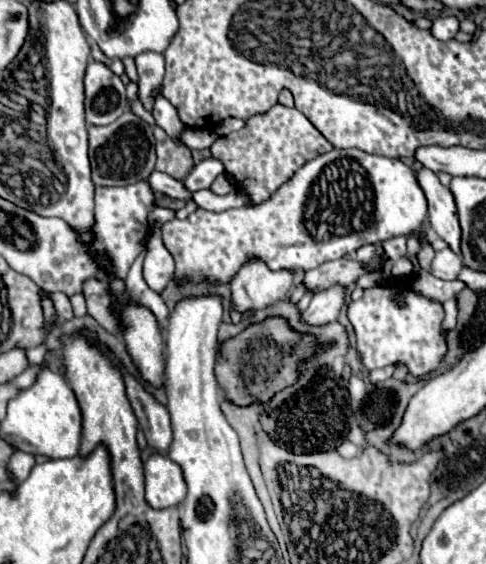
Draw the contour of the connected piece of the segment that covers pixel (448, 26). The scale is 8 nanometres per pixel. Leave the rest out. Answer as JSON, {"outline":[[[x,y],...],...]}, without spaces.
{"outline":[[[439,16],[433,20],[433,26],[431,26],[431,34],[437,38],[437,40],[451,40],[459,30],[459,20],[455,16]]]}

